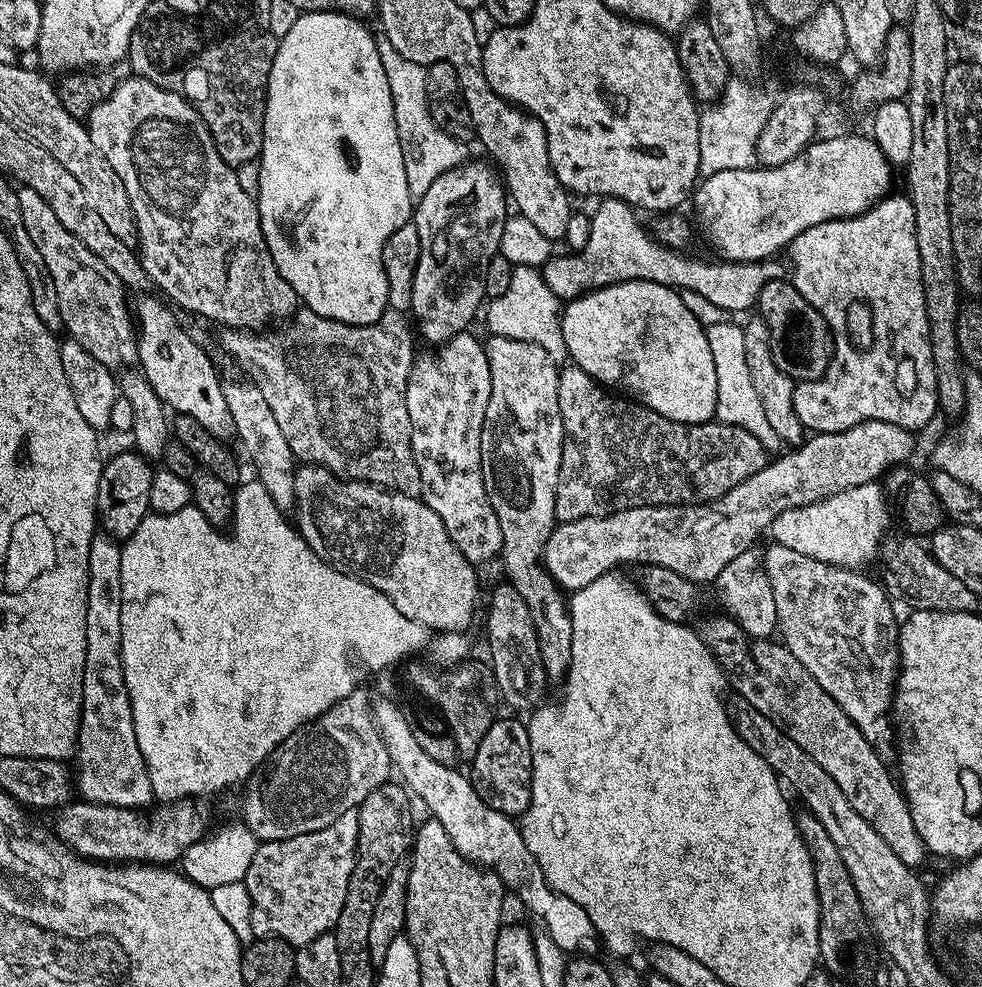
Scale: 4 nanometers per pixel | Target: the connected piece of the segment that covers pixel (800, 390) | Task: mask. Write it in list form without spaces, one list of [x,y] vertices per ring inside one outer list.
[[[886,198],[879,204],[863,212],[861,216],[853,216],[846,220],[827,220],[818,226],[810,226],[802,230],[792,239],[790,253],[792,260],[796,263],[796,269],[791,269],[790,283],[797,288],[822,314],[822,318],[828,323],[832,338],[832,359],[828,362],[828,369],[824,371],[819,380],[806,380],[795,387],[795,405],[800,419],[807,429],[813,433],[821,432],[841,432],[847,428],[853,428],[863,424],[866,420],[879,418],[898,424],[909,430],[917,430],[923,424],[928,424],[932,420],[932,415],[937,415],[937,396],[936,396],[936,374],[935,364],[932,361],[931,338],[928,334],[929,320],[926,314],[926,298],[924,297],[922,270],[920,269],[920,256],[918,252],[918,238],[915,228],[915,206],[907,198]]]

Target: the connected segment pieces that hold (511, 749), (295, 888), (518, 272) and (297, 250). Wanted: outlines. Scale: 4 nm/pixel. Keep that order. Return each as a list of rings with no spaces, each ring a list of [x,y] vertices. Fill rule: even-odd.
[[[493,719],[489,732],[477,747],[476,756],[470,760],[470,766],[478,794],[494,810],[516,818],[532,807],[532,751],[528,725],[523,719]]]
[[[357,809],[346,811],[336,821],[336,828],[326,826],[328,832],[314,830],[308,834],[285,840],[259,843],[253,861],[250,862],[246,883],[252,893],[252,903],[268,915],[268,924],[273,933],[281,936],[293,946],[309,944],[324,932],[331,932],[336,927],[342,914],[342,906],[346,902],[346,894],[350,886],[352,871],[358,859],[360,843],[360,814]]]
[[[528,265],[514,266],[509,289],[501,297],[487,303],[486,320],[488,329],[495,336],[512,337],[515,340],[532,340],[542,346],[555,360],[567,353],[563,327],[563,303],[545,282],[537,267]]]
[[[304,12],[298,18],[298,22],[294,22],[294,26],[290,26],[288,33],[279,37],[276,45],[276,57],[272,63],[270,78],[268,79],[268,98],[264,101],[264,145],[258,157],[260,185],[258,186],[258,194],[254,197],[256,208],[260,212],[260,229],[266,238],[266,246],[270,250],[270,254],[282,274],[282,278],[286,278],[286,282],[290,282],[290,286],[296,291],[297,297],[302,301],[303,307],[305,304],[308,307],[305,309],[313,316],[325,316],[328,319],[336,319],[338,322],[357,326],[379,324],[381,316],[384,315],[389,307],[390,293],[388,290],[388,271],[384,268],[384,247],[390,238],[390,234],[394,234],[394,230],[398,230],[402,225],[409,223],[414,216],[414,201],[410,198],[410,190],[406,186],[406,166],[404,165],[404,155],[402,154],[400,139],[398,138],[398,126],[394,118],[394,102],[390,94],[390,82],[386,78],[386,70],[382,66],[382,58],[376,49],[376,36],[373,33],[368,33],[360,24],[363,23],[359,19],[343,16],[341,12]]]

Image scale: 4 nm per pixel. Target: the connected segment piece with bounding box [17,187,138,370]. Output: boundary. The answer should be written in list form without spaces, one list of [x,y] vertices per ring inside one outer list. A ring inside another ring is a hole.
[[[21,187],[17,196],[24,225],[49,275],[66,276],[74,264],[74,278],[66,278],[66,284],[56,288],[67,335],[113,370],[119,369],[120,363],[135,365],[138,360],[138,336],[132,333],[132,316],[128,313],[128,300],[124,297],[126,285],[120,281],[118,274],[114,274],[114,270],[110,270],[110,266],[106,266],[106,262],[102,262],[100,256],[98,268],[94,262],[84,262],[84,243],[64,228],[58,214],[54,214],[54,210],[38,193]]]

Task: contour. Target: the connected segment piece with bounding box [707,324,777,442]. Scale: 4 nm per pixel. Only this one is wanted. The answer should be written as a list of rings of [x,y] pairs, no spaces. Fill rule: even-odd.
[[[716,324],[713,328],[709,327],[707,333],[712,353],[716,359],[716,373],[719,374],[719,398],[716,403],[715,419],[725,424],[742,427],[763,442],[775,441],[777,439],[776,434],[773,427],[770,426],[769,419],[766,418],[766,410],[763,409],[758,390],[755,389],[752,381],[754,372],[747,358],[743,327],[740,324]]]

